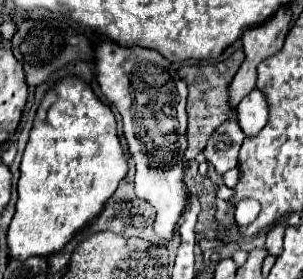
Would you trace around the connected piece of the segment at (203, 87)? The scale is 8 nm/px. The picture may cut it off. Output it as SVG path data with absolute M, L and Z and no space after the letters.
M235 51L233 57L219 61L219 63L211 63L211 65L187 65L181 67L177 73L187 81L189 85L189 97L187 97L187 115L189 115L189 125L187 125L187 151L185 151L185 159L195 159L203 149L207 139L211 137L211 133L229 119L229 93L227 87L233 79L233 75L237 73L239 65L243 63L245 55L243 51Z

